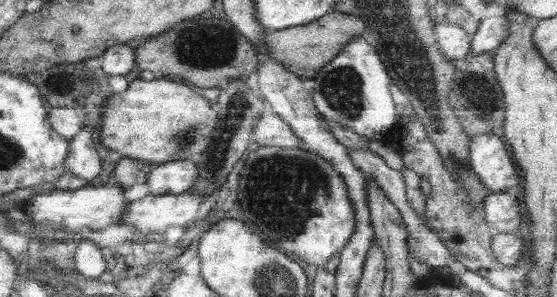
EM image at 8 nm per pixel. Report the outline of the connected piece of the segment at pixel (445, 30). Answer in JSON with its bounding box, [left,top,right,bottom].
[434,23,472,60]

